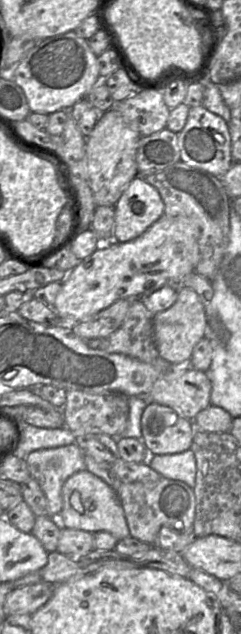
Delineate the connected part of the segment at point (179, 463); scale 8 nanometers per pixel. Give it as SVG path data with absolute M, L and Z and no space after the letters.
M190 449L176 454L149 456L146 463L162 477L184 482L191 488L196 483L196 459Z

